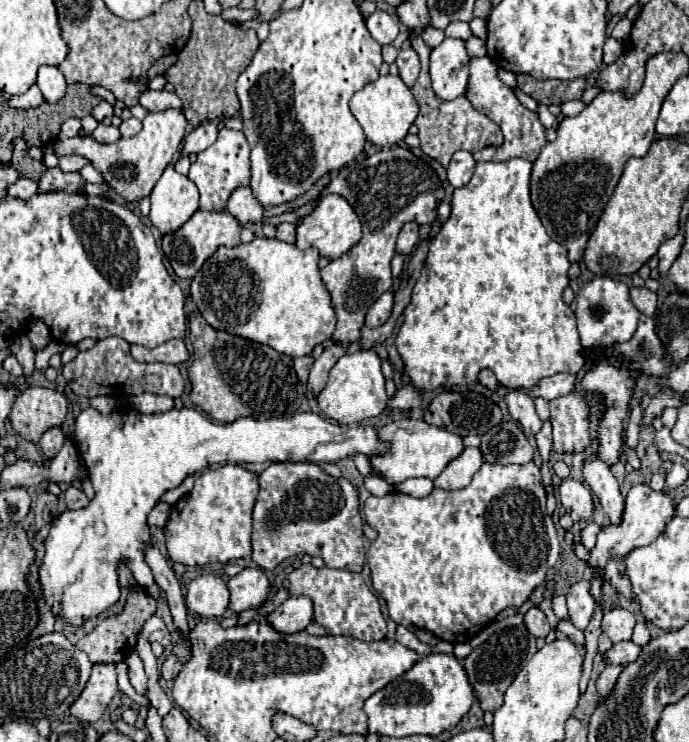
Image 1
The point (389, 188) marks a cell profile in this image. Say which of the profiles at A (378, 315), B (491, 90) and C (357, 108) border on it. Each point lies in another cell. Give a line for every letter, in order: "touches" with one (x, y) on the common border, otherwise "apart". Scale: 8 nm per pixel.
A: touches (372, 304)
B: apart
C: touches (390, 146)

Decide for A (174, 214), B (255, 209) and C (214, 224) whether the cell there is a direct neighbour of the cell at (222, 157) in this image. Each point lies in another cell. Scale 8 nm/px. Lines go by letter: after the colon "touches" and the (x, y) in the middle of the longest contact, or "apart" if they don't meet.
A: touches (197, 189)
B: touches (232, 191)
C: touches (212, 210)

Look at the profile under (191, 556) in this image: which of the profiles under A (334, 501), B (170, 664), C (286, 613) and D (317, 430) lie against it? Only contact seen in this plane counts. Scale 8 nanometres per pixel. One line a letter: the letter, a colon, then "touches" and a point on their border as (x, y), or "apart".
A: touches (251, 516)
B: apart
C: apart
D: touches (233, 463)

